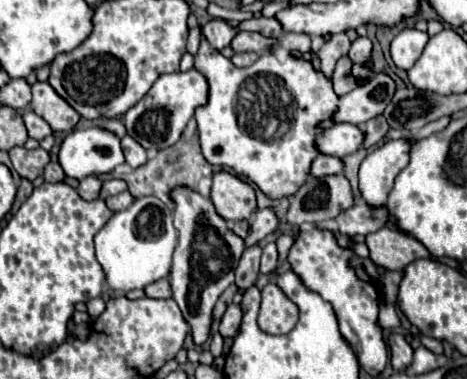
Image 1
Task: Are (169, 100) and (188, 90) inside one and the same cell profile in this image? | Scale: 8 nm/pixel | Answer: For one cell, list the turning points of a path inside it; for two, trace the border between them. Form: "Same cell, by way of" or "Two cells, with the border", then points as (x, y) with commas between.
Same cell, by way of (176, 99)

